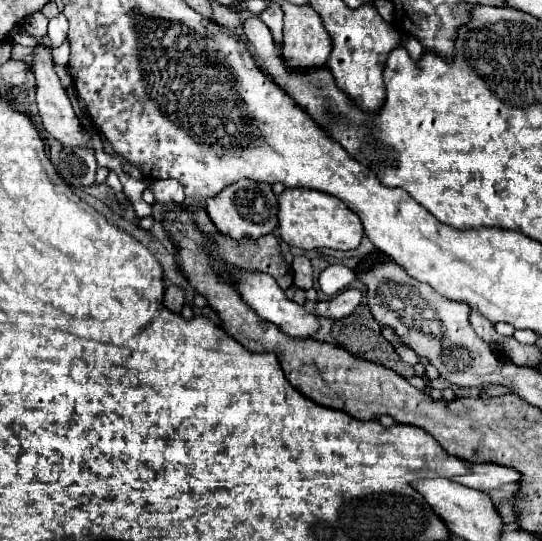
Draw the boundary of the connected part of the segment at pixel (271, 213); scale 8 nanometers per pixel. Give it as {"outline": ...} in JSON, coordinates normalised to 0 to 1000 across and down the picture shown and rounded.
{"outline":[[[443,331],[413,346],[395,368],[384,368],[380,386],[410,434],[421,434],[428,442],[476,442],[502,431],[513,416],[513,368],[502,357],[498,338]]]}

